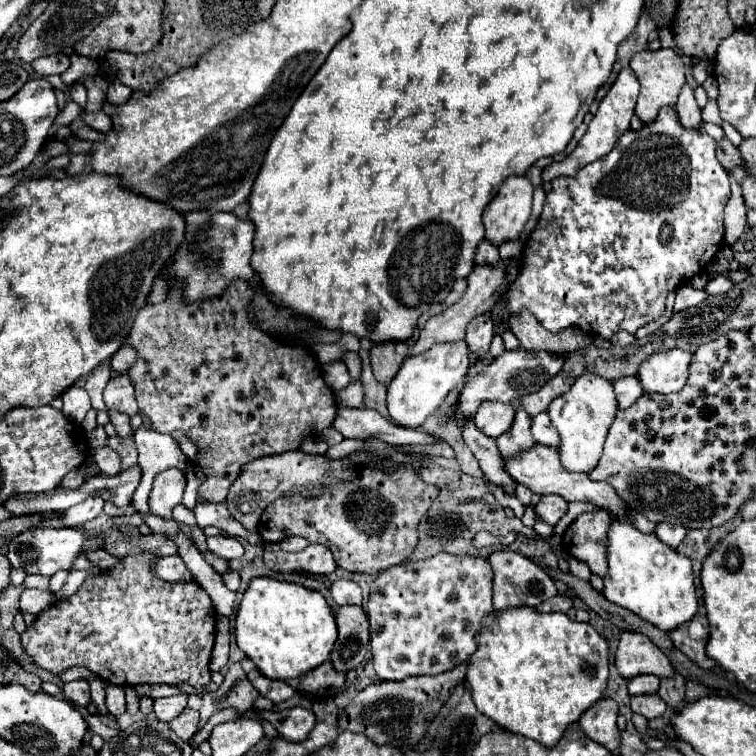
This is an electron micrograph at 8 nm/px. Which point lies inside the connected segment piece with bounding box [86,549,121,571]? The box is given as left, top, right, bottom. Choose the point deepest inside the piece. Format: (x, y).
(100, 557)

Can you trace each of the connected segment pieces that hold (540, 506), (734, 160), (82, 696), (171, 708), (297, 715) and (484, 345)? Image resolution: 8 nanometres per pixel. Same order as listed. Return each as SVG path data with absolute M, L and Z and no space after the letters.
M543 495L541 501L535 505L535 511L541 515L543 521L555 525L567 513L567 501L561 495Z
M723 137L721 141L715 143L715 151L717 151L717 159L721 161L721 165L731 171L731 167L741 167L741 157L739 151L733 143L729 143L727 137Z
M71 681L71 683L65 683L63 685L63 697L67 701L73 701L77 705L87 705L91 699L89 699L89 683L87 681Z
M179 693L179 695L173 695L173 697L163 697L163 699L157 699L153 709L155 709L155 715L159 721L165 721L169 723L171 719L175 719L185 707L187 707L187 697L185 693Z
M293 707L285 711L269 711L269 713L263 713L263 717L273 723L273 727L283 739L295 741L295 743L301 743L303 739L307 739L307 735L315 727L313 711L303 707Z
M481 315L479 319L473 319L469 325L467 325L467 335L465 335L465 341L469 345L469 351L479 359L483 361L487 355L489 355L489 345L491 345L491 339L493 339L493 323L489 319L489 315Z

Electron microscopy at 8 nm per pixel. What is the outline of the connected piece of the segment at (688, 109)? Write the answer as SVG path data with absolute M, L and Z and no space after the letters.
M689 85L683 87L681 95L679 95L679 101L675 105L675 111L677 111L677 117L679 117L679 123L687 129L691 127L697 127L701 123L701 109L697 107L695 103L695 97L693 97L693 89Z

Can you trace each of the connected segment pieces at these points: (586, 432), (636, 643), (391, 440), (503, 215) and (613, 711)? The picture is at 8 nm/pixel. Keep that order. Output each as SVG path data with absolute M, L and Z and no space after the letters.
M581 375L571 387L571 391L567 391L563 397L557 397L549 405L547 413L551 417L551 423L561 433L561 445L559 445L561 463L569 471L591 473L597 467L601 451L603 451L603 441L607 437L607 431L617 411L619 411L617 395L611 387L611 381L595 377L595 375Z
M623 631L615 655L615 667L621 677L633 679L635 675L675 677L675 669L661 649L643 633Z
M341 407L337 411L337 417L333 421L333 427L343 433L347 439L369 439L375 437L379 441L385 441L389 445L431 445L435 439L431 435L425 435L419 429L403 429L393 425L389 419L381 417L375 409L359 407L359 409L345 409Z
M509 177L499 193L485 207L483 223L487 241L497 247L505 241L519 239L525 223L531 217L533 185L527 177Z
M601 699L589 711L585 711L585 715L579 721L579 727L595 743L607 747L611 753L617 753L621 745L621 733L615 723L617 713L619 709L613 699Z

